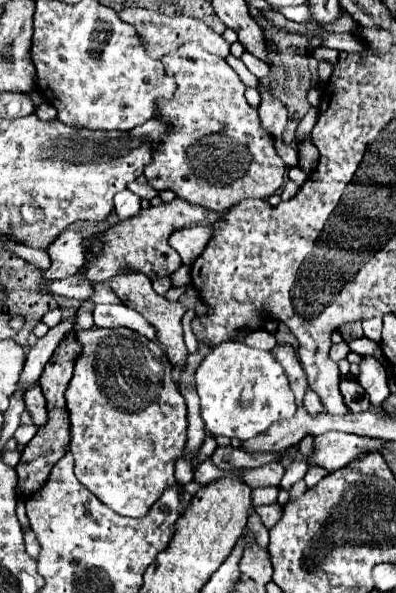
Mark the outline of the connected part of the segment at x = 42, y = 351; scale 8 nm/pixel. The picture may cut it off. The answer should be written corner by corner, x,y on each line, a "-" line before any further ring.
74,315
62,319
56,327
52,327
42,339
38,339
38,343
32,347
32,351
28,353
28,359
24,363
24,371
22,371
22,385
20,387
26,387
26,385
32,385
40,379
42,375
42,369
44,365
48,363
48,359
52,357
54,349
58,347
58,341
64,337
64,333
68,333
74,325

